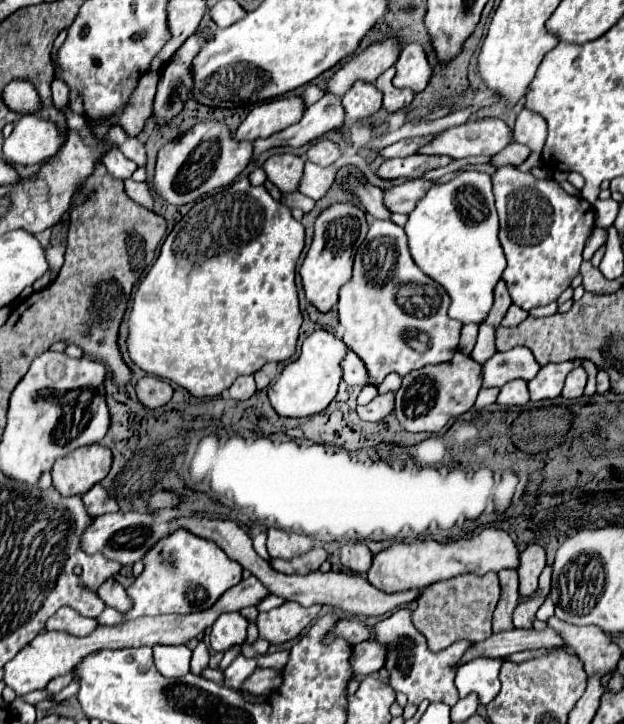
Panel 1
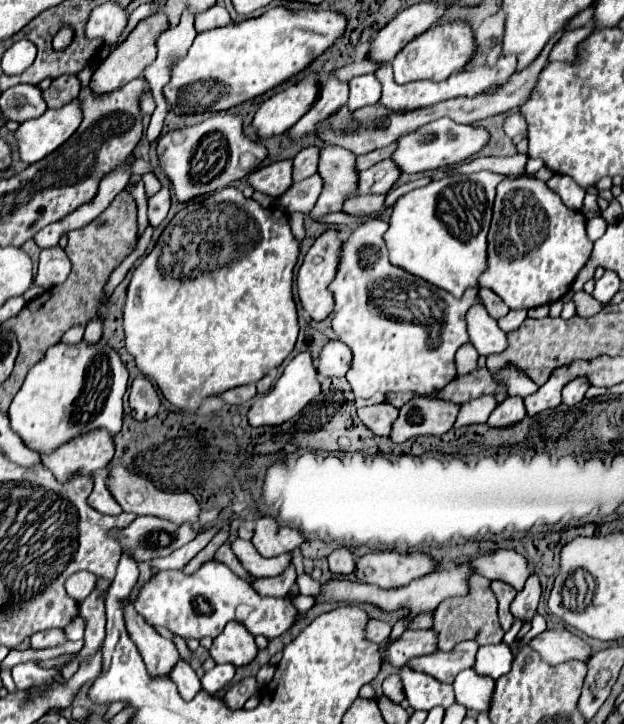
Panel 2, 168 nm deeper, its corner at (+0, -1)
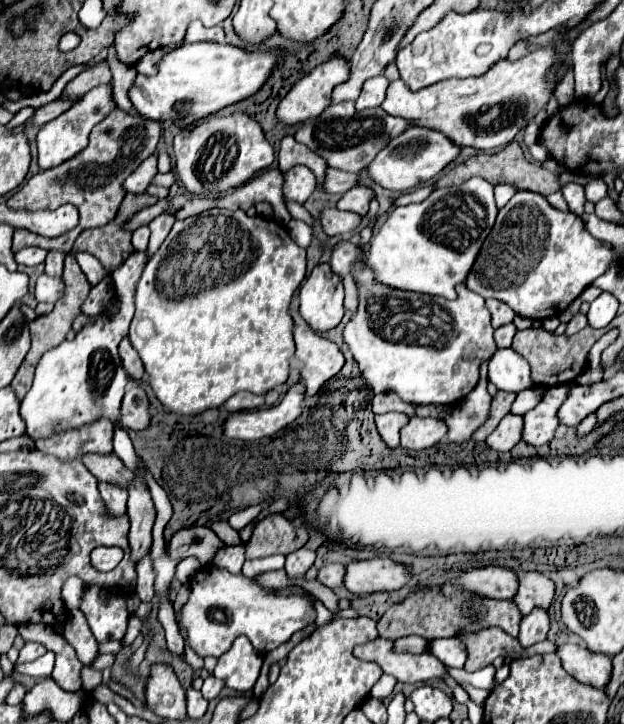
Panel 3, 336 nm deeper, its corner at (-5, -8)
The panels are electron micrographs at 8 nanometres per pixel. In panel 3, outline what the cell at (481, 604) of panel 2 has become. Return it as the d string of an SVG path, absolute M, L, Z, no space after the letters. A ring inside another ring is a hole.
M497 627L479 631L479 633L473 633L473 635L461 633L459 637L465 639L465 643L467 643L469 659L465 663L465 671L469 671L469 673L491 665L493 659L497 659L497 657L519 659L521 655L555 653L557 651L557 645L553 645L551 641L543 641L543 643L537 643L535 647L531 647L531 649L523 649L517 639L513 639L511 635L503 633Z

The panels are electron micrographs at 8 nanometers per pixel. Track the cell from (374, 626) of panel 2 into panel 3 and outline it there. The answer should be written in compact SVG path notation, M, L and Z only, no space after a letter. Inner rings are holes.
M415 635L395 641L397 651L407 651L407 653L415 653L415 655L427 653L427 647L429 647L429 641L423 639L423 637L415 637Z

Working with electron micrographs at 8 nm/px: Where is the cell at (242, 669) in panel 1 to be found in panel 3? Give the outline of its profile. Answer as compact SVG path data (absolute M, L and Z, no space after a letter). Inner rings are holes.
M209 675L209 677L203 681L201 693L203 693L203 697L205 697L207 701L211 701L211 699L215 699L215 697L219 695L221 689L223 689L223 681L217 679L217 677L213 677L213 675Z

